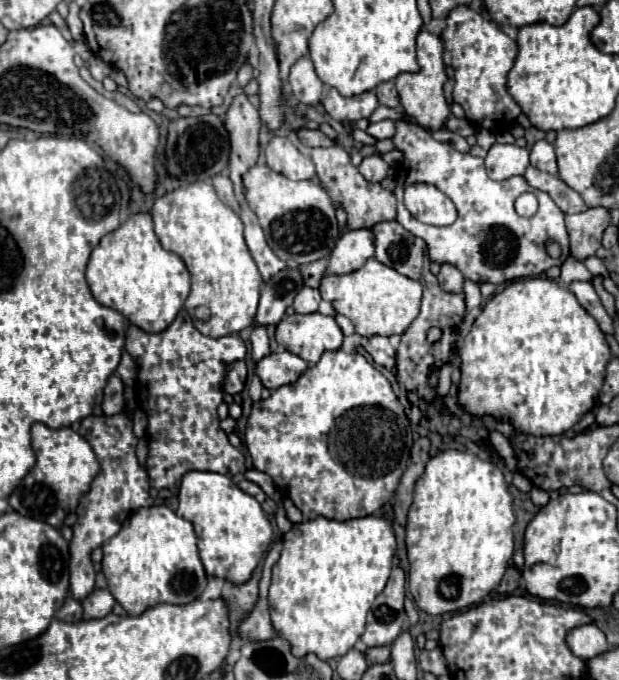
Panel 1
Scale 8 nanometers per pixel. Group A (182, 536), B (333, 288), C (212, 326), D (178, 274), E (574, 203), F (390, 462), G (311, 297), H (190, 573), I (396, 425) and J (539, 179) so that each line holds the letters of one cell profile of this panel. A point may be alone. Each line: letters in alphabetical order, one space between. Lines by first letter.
A H
B
C
D
E J
F I
G

